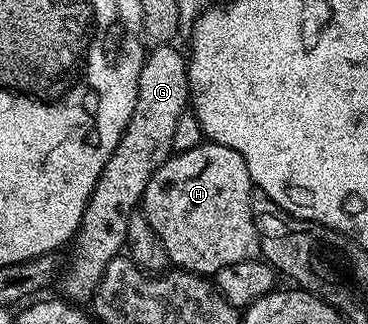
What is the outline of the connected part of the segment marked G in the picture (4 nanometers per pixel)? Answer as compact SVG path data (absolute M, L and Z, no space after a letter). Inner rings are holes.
M175 44L151 46L143 59L133 116L129 116L129 124L93 188L70 247L71 259L65 262L57 278L57 287L63 293L60 295L72 303L83 304L86 298L87 301L94 299L97 284L101 276L105 276L105 268L109 268L109 260L120 257L124 249L130 216L136 213L153 172L173 153L171 145L177 119L189 106L187 58L177 47Z

